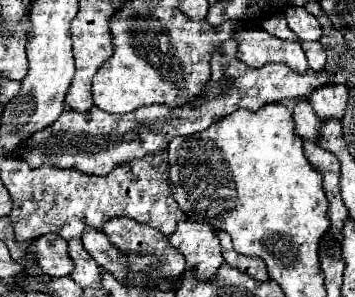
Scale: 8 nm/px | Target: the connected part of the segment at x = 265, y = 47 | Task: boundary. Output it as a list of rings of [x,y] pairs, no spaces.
[[[240,25],[234,37],[238,39],[238,59],[250,67],[262,67],[266,63],[284,63],[300,75],[310,69],[300,43],[282,41],[266,33],[264,29],[258,31],[258,27],[252,29],[246,25]]]

